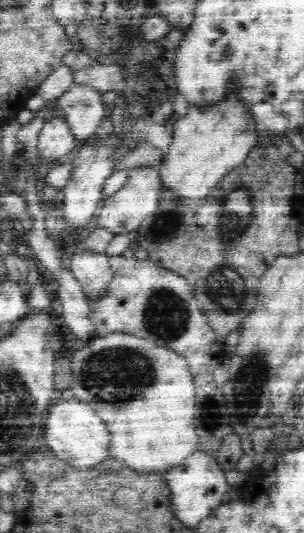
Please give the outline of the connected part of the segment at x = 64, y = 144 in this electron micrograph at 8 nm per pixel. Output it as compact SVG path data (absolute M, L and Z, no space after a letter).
M47 117L37 141L42 164L45 166L57 162L61 156L66 156L74 148L76 148L76 137L70 131L66 119Z

